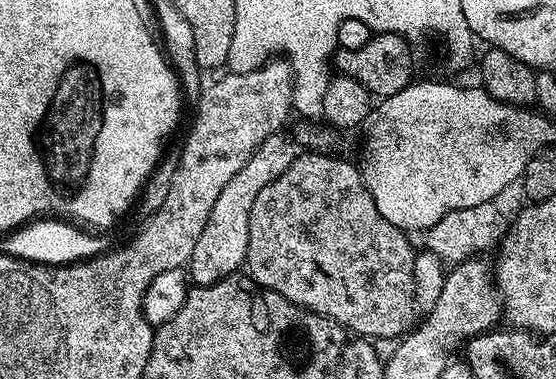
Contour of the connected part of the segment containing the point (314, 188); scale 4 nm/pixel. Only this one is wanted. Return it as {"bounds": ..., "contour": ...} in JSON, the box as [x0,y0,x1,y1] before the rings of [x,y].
{"bounds":[245,152,419,340],"contour":[[[329,152],[298,153],[291,168],[287,168],[287,172],[283,172],[283,176],[271,180],[271,184],[267,184],[267,188],[263,188],[263,192],[259,192],[259,196],[255,196],[255,204],[251,207],[251,236],[247,236],[247,256],[245,257],[247,273],[264,290],[279,292],[279,296],[291,300],[295,305],[310,310],[313,314],[321,314],[325,318],[335,320],[344,326],[346,331],[352,332],[354,335],[370,340],[400,339],[410,333],[409,329],[412,328],[413,321],[419,317],[419,311],[413,301],[415,247],[409,243],[410,235],[406,231],[395,228],[395,224],[391,224],[391,220],[383,220],[383,216],[379,216],[379,208],[375,208],[375,200],[371,200],[371,192],[367,192],[365,181],[361,179],[360,169],[354,163],[352,166],[345,158],[332,158],[331,155],[332,153]]]}

